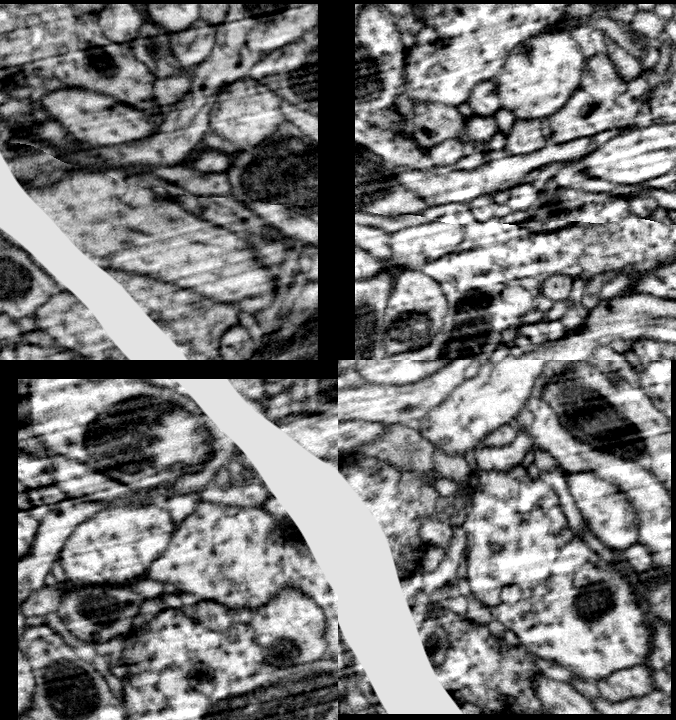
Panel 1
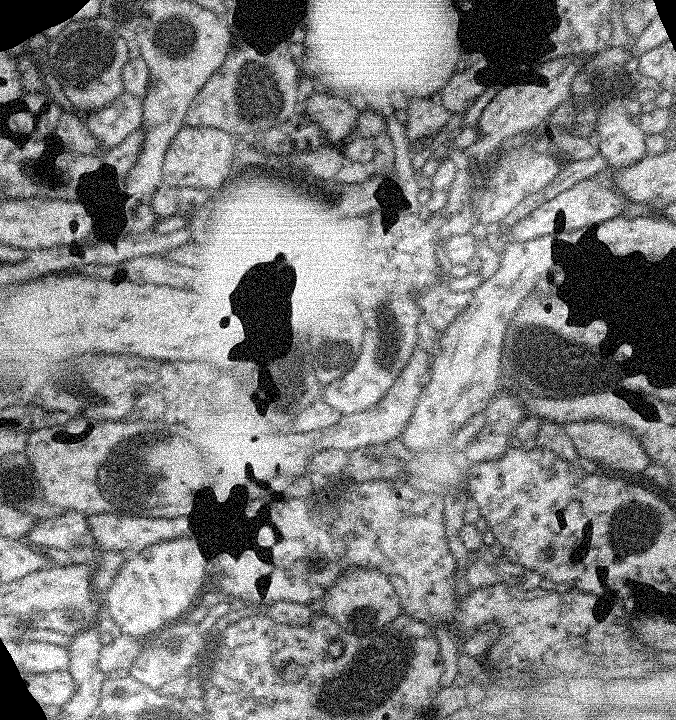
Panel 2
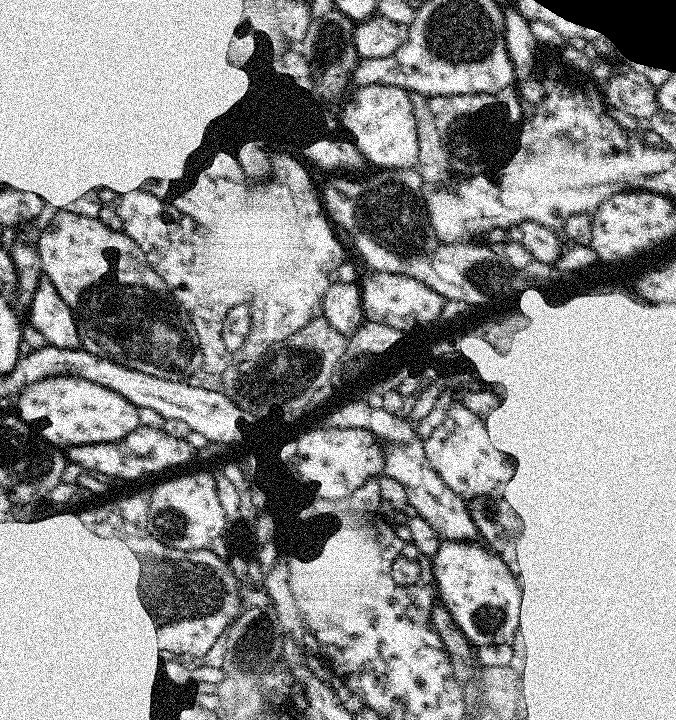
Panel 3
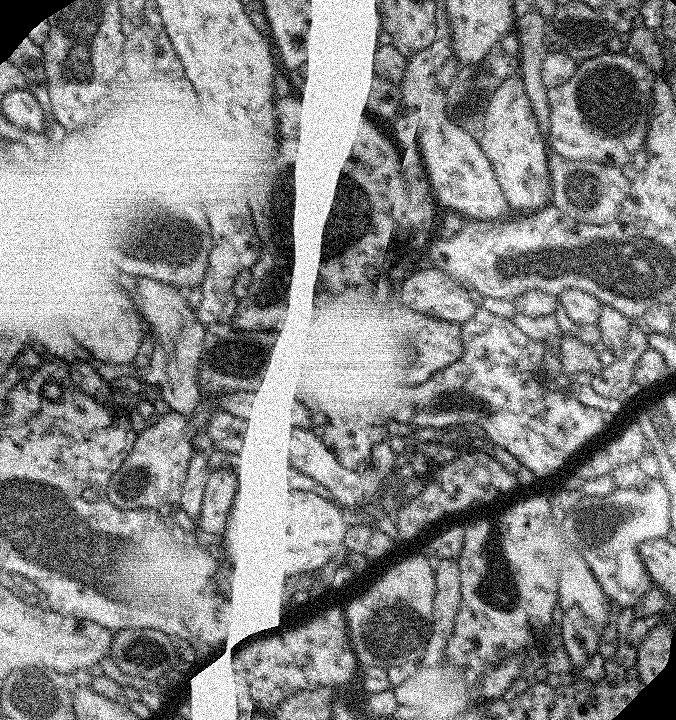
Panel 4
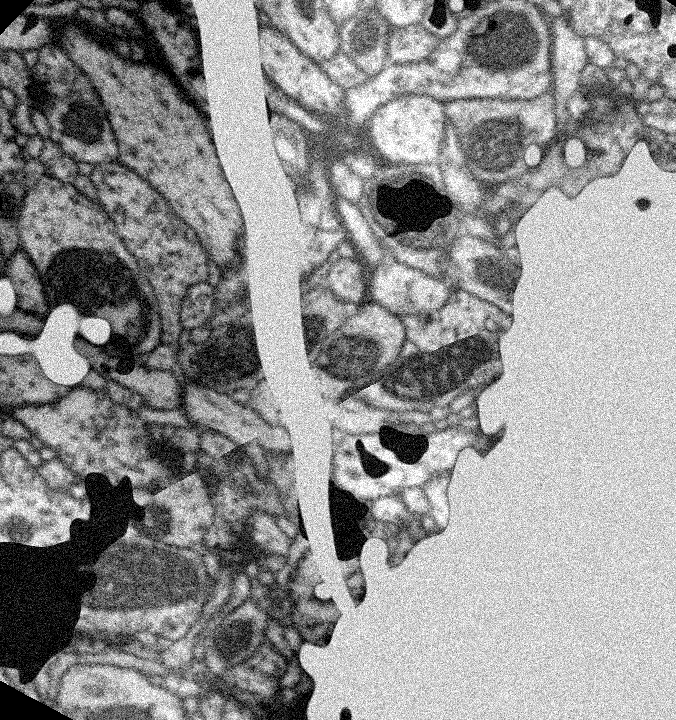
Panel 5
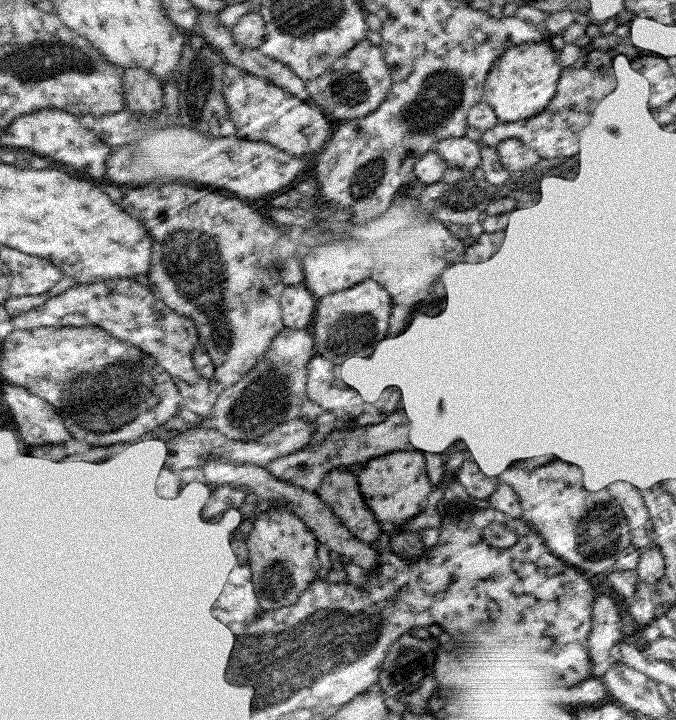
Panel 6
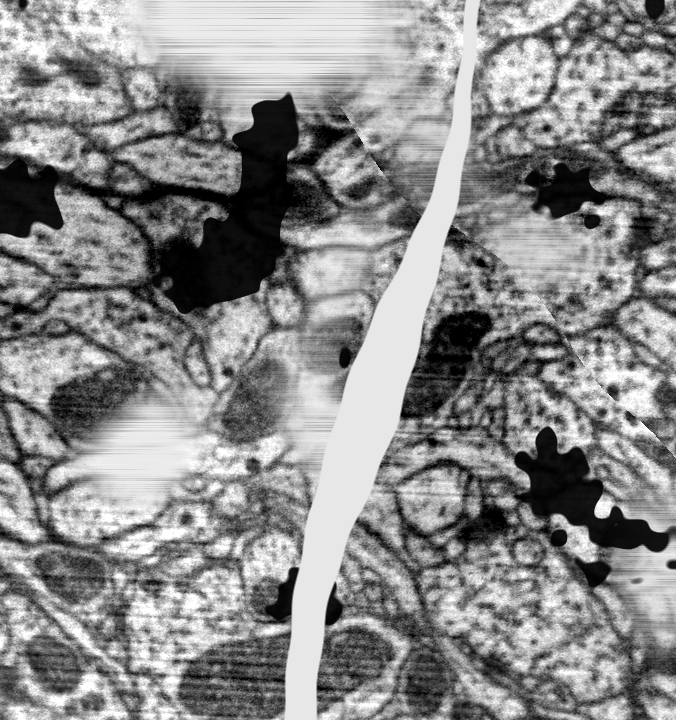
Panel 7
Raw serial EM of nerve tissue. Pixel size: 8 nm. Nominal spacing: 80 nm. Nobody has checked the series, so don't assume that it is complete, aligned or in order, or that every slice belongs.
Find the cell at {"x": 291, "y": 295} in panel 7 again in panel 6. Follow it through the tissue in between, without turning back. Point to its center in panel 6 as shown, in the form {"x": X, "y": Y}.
{"x": 298, "y": 307}

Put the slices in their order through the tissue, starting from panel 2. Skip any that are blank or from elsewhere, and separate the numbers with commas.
2, 1, 5, 3, 7, 6, 4

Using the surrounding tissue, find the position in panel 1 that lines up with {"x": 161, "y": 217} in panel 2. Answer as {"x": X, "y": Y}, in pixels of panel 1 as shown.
{"x": 196, "y": 153}

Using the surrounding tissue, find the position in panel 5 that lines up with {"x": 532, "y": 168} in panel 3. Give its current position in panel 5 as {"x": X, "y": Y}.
{"x": 554, "y": 176}

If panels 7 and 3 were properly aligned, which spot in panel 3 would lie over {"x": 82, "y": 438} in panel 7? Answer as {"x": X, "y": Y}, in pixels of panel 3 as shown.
{"x": 92, "y": 337}

